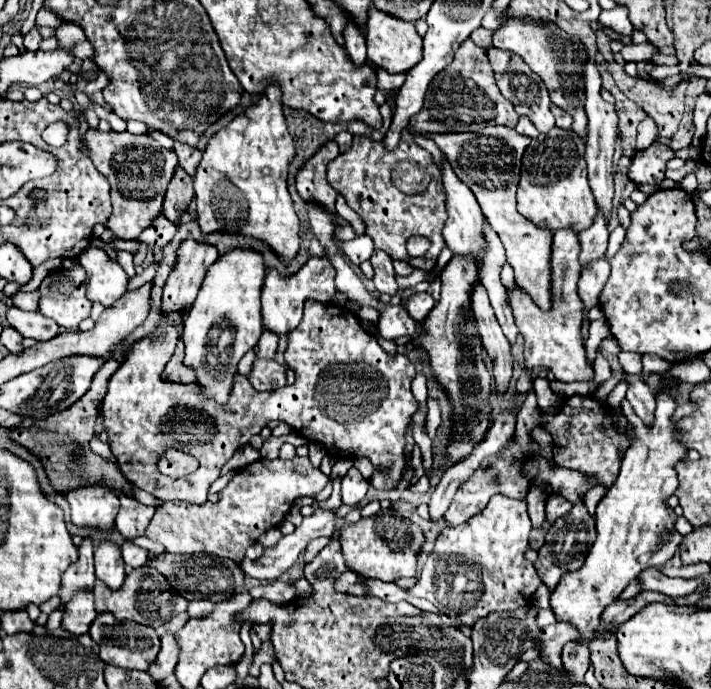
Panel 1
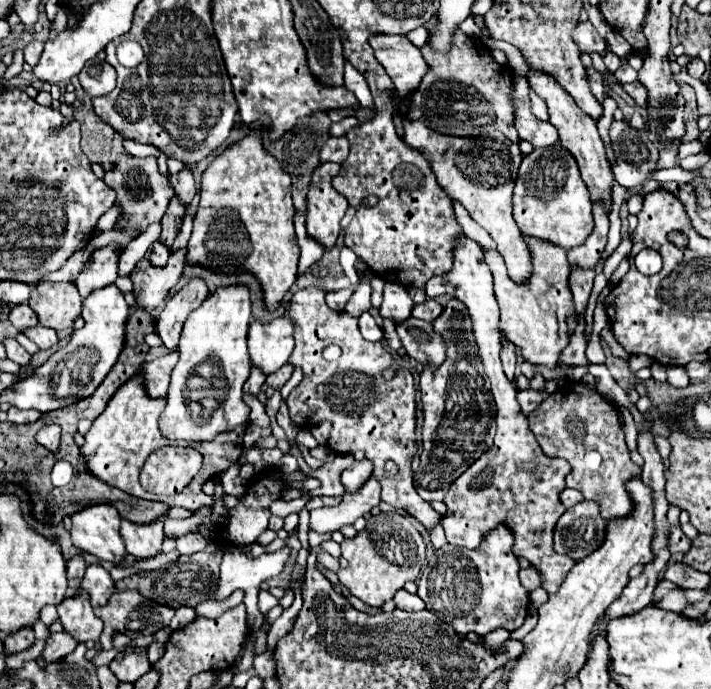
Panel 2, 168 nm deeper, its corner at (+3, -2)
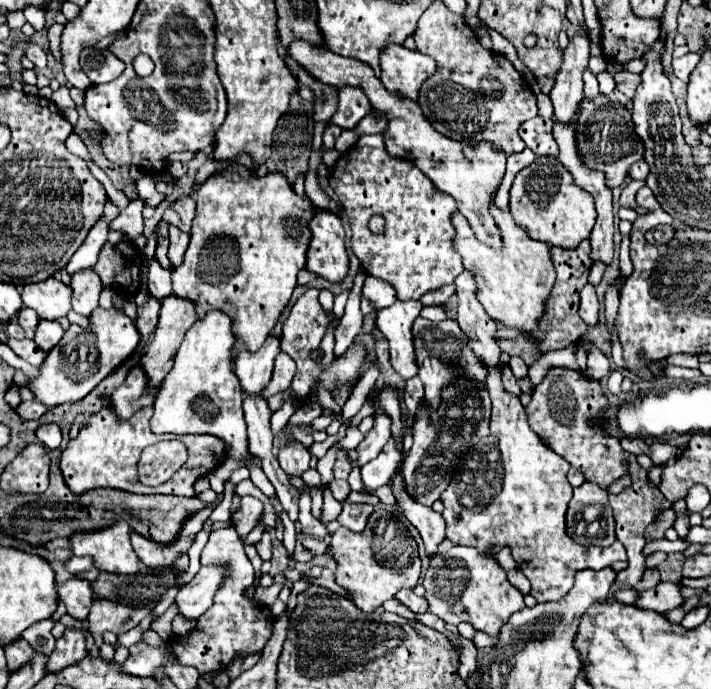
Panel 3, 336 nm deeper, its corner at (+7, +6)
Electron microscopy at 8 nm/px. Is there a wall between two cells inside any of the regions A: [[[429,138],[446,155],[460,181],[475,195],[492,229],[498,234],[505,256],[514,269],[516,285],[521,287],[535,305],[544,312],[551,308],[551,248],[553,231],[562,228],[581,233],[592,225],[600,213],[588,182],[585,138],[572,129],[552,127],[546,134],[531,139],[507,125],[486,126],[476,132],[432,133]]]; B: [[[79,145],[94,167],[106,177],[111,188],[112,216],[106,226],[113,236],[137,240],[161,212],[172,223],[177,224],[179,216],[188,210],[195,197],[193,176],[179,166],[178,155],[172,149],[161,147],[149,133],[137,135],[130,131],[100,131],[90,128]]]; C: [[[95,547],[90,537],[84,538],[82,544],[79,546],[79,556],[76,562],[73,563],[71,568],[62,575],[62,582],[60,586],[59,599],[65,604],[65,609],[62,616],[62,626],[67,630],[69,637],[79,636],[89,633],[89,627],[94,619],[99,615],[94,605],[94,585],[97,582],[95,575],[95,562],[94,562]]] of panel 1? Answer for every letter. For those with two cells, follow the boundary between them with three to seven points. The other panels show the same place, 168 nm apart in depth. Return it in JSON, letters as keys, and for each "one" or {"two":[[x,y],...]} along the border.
{"A":{"two":[[531,139],[521,157],[516,208],[536,225],[544,226],[552,232]]},"B":{"two":[[178,166],[173,171],[172,177],[166,186],[160,208],[161,211]]},"C":{"two":[[92,590],[79,589],[64,603]]}}

